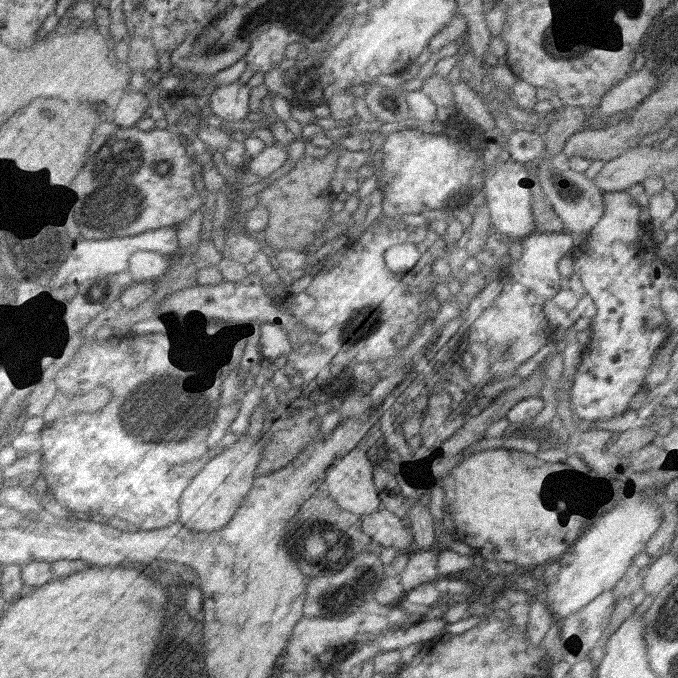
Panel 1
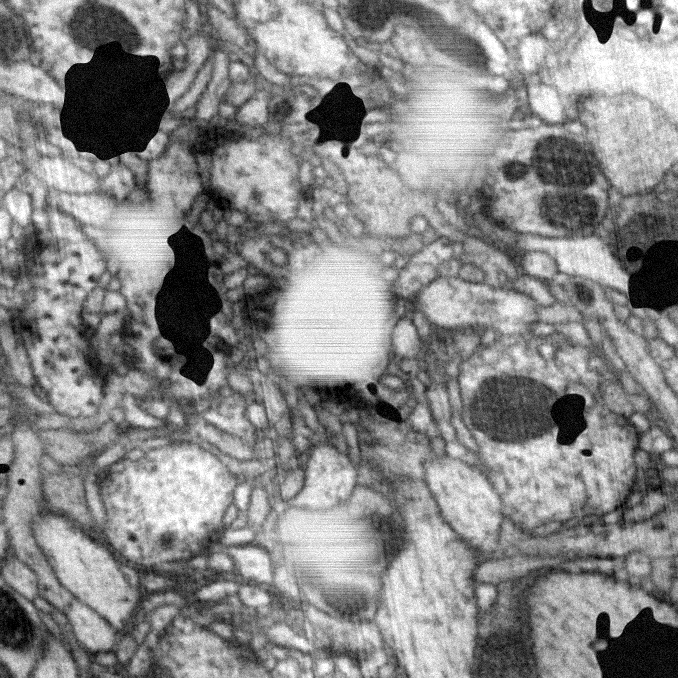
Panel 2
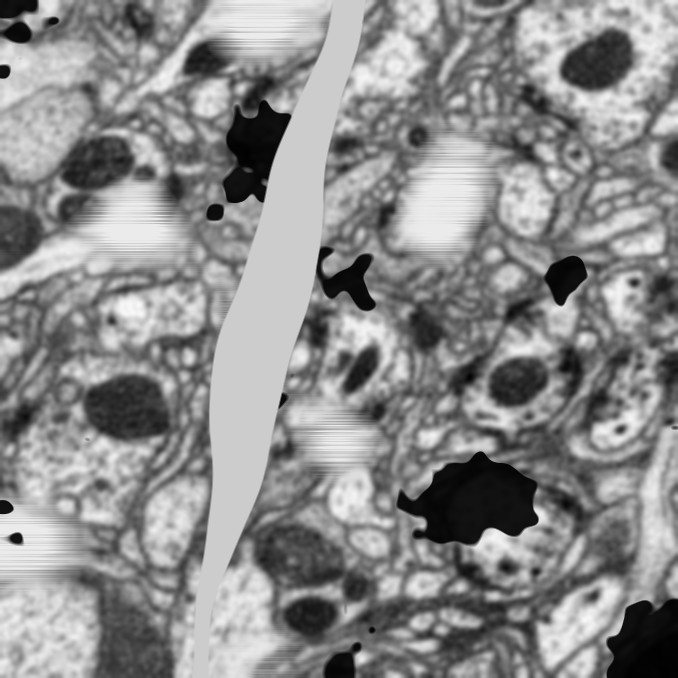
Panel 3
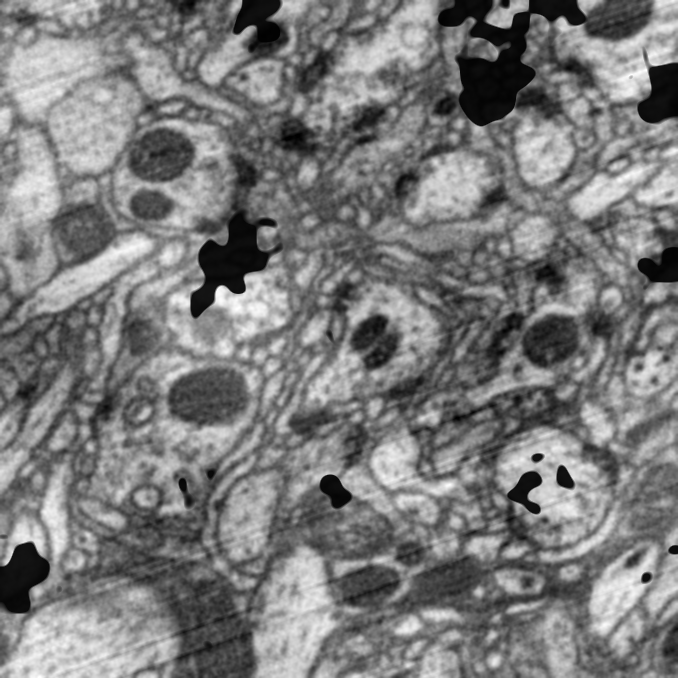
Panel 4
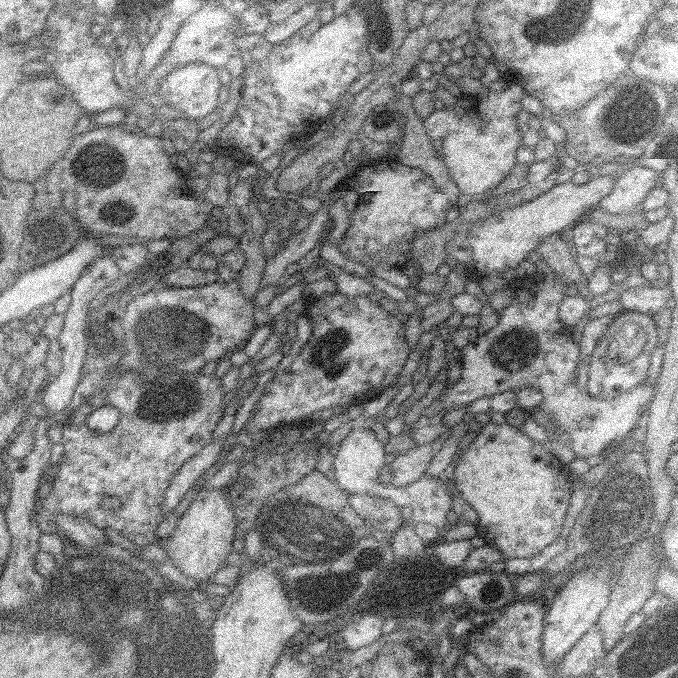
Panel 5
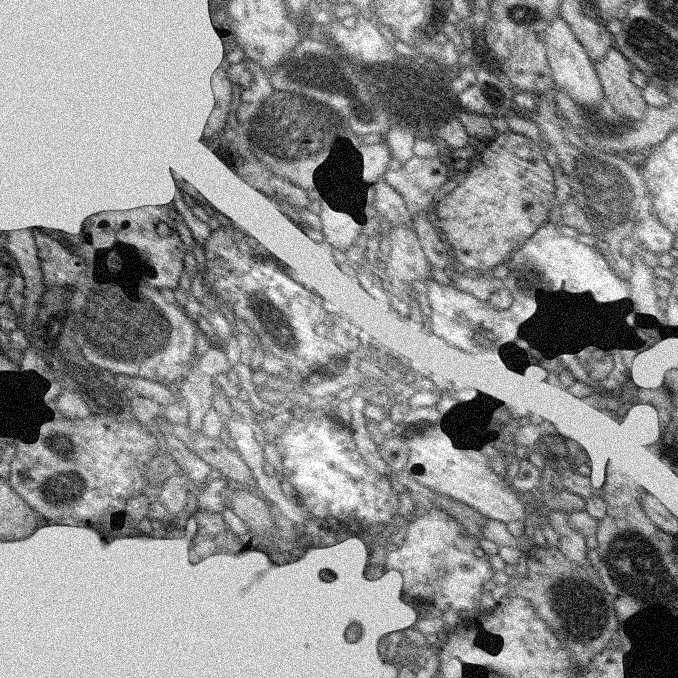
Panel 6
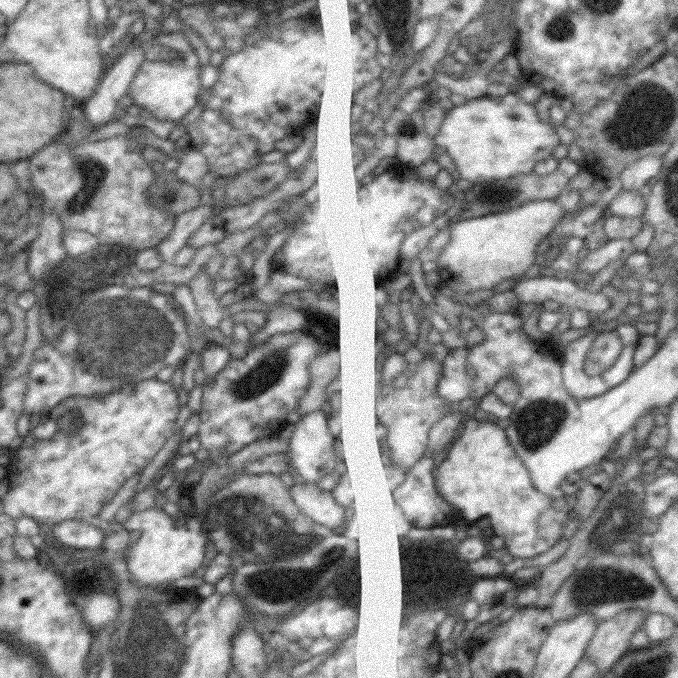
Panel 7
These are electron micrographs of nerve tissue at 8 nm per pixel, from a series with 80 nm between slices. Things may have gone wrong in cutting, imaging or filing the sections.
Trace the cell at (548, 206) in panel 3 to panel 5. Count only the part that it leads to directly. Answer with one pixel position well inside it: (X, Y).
(479, 139)

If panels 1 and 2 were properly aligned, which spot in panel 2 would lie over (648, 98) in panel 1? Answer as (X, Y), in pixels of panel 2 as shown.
(29, 98)

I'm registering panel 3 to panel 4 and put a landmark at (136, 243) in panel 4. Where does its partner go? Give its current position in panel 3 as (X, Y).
(59, 248)

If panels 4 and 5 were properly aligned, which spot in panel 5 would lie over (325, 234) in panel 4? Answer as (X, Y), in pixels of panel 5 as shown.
(290, 242)

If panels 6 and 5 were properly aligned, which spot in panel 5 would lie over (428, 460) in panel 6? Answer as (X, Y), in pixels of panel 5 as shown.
(486, 242)

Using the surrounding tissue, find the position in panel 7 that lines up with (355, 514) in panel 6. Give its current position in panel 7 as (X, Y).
(408, 182)

